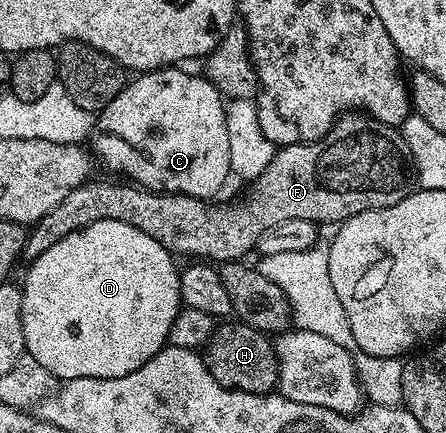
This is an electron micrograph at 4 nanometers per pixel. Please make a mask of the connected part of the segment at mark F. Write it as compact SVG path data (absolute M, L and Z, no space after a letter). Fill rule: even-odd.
M350 111L347 113L342 113L340 117L338 117L337 121L335 124L331 127L331 131L327 131L327 135L323 135L320 137L319 140L317 141L308 141L306 145L282 145L280 148L274 152L273 158L271 159L271 163L267 163L267 167L265 170L258 175L256 179L251 182L251 184L248 186L249 189L249 194L246 195L245 198L242 199L241 202L238 203L238 205L213 205L217 203L210 203L208 200L199 198L199 197L188 197L187 195L183 195L182 193L155 193L153 192L152 189L143 189L140 188L132 183L122 183L120 180L117 181L97 181L98 179L90 179L85 182L84 185L80 185L79 187L75 187L69 194L66 195L65 198L61 200L59 203L55 203L55 207L51 207L51 211L47 211L47 215L43 215L43 219L39 219L34 223L34 225L28 230L26 239L25 239L25 245L23 248L21 248L21 257L26 260L26 262L31 263L35 259L39 259L39 255L43 255L43 251L47 251L47 247L55 247L55 243L59 243L59 239L67 239L67 235L71 235L71 231L75 231L76 229L82 229L83 227L87 227L91 223L103 223L104 221L114 221L115 223L127 223L131 227L135 227L139 231L143 231L143 235L151 235L151 239L155 239L155 243L159 243L161 246L163 246L167 252L174 254L174 255L180 255L182 253L183 256L189 257L185 259L204 259L206 262L209 263L224 263L226 261L241 261L242 259L248 258L245 257L248 255L250 252L251 254L256 250L257 247L257 240L259 239L259 235L263 235L263 231L271 231L271 227L275 227L279 223L287 223L287 219L307 219L308 221L315 221L318 223L324 223L324 221L333 221L332 223L340 223L348 219L348 217L354 217L355 215L359 215L363 211L371 211L372 209L382 209L383 207L391 207L395 203L399 203L399 199L403 199L406 197L406 195L411 192L411 158L409 155L408 149L405 147L405 139L404 137L401 136L401 131L400 128L394 127L392 125L384 125L383 122L381 121L376 121L375 118L370 117L368 113L364 111Z

